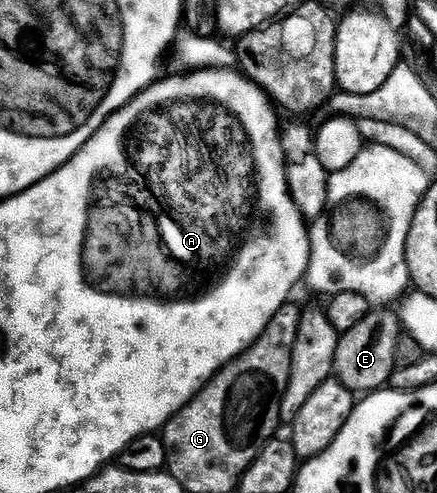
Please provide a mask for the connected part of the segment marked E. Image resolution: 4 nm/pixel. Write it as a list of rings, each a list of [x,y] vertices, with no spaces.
[[[389,308],[372,310],[357,327],[340,335],[335,357],[336,379],[355,394],[368,394],[382,389],[396,368],[400,336],[403,336],[402,322],[396,311]]]

